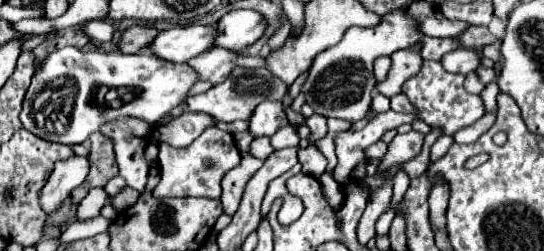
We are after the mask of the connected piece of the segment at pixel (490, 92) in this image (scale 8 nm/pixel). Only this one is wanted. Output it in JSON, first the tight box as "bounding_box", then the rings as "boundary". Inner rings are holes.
{"bounding_box":[481,81,499,113],"boundary":[[[493,81],[493,83],[489,83],[485,89],[483,89],[483,93],[481,93],[481,99],[483,99],[483,103],[485,103],[485,113],[495,113],[497,111],[497,103],[495,103],[495,97],[497,97],[497,93],[499,93],[499,87],[497,87],[497,81]]]}

